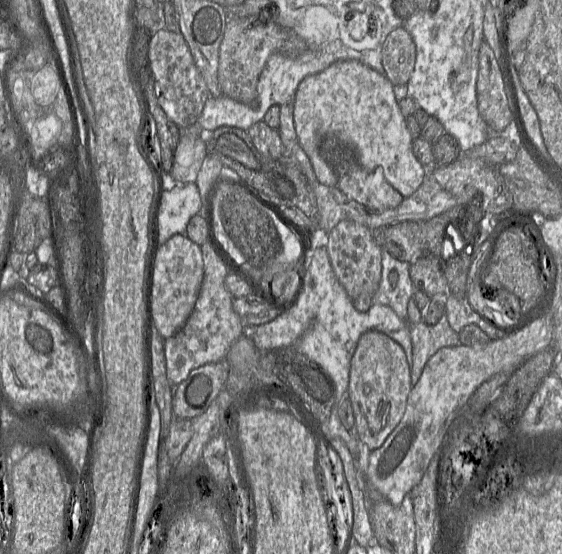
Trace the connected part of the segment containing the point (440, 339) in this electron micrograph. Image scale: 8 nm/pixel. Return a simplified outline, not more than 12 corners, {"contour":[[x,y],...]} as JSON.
{"contour":[[445,314],[434,325],[409,323],[411,385],[441,348],[460,344]]}

